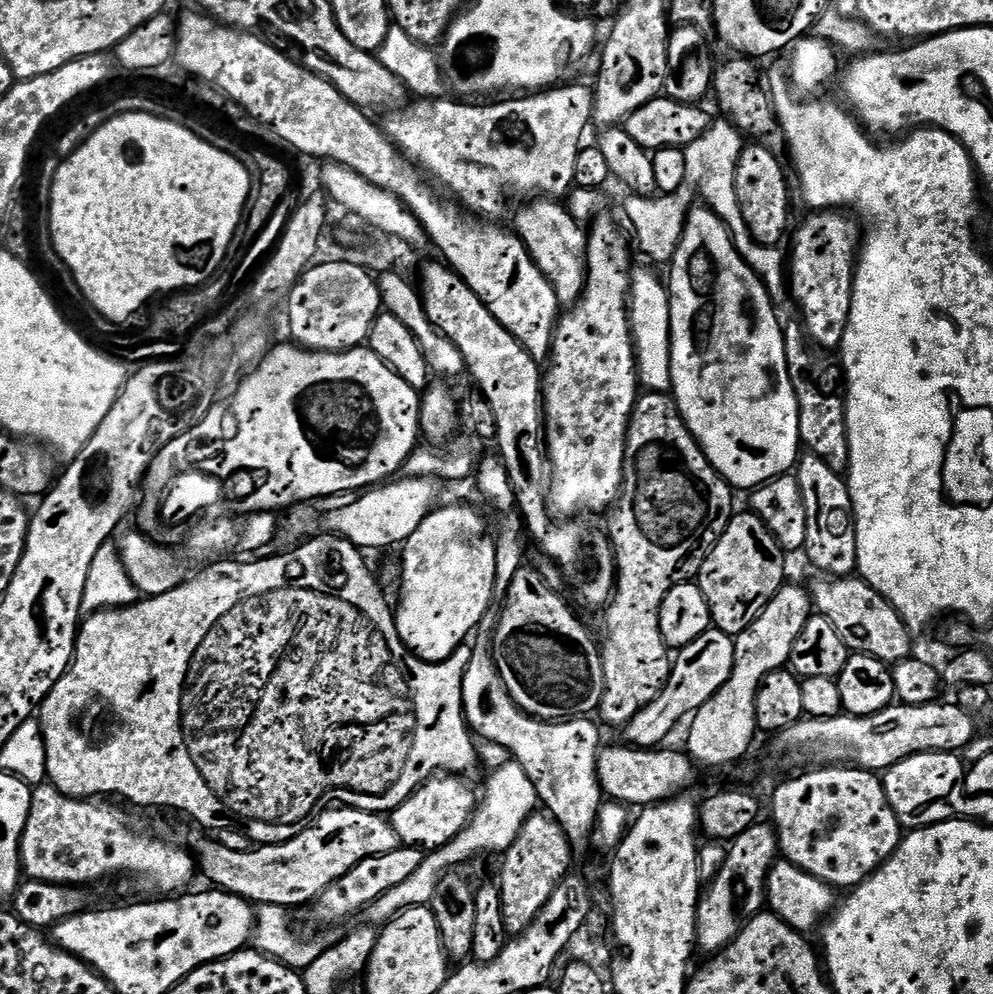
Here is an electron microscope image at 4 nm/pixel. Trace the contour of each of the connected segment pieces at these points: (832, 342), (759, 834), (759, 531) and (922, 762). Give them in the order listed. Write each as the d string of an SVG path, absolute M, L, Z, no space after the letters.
M816 210L808 215L812 216L806 217L792 236L786 284L804 315L804 328L812 335L811 343L825 350L836 350L844 340L850 318L858 259L858 224L840 210Z
M758 822L731 841L727 850L722 870L718 870L718 874L707 885L696 911L696 943L700 946L729 944L743 930L747 920L765 911L768 875L778 863L776 829L771 823Z
M751 510L737 511L732 520L726 526L722 538L712 548L712 552L706 558L706 562L700 568L698 583L706 602L710 606L712 623L718 629L721 628L729 638L735 638L742 634L742 630L750 627L766 610L766 606L778 594L778 590L784 587L784 559L786 553L778 546L774 534L766 530L766 526L754 515Z
M922 752L892 765L883 773L887 800L903 829L929 828L965 815L964 807L970 803L970 797L966 790L966 764L963 764L960 758L955 752Z

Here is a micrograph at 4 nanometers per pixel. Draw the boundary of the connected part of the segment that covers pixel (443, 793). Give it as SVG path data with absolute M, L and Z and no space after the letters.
M437 774L427 780L414 794L410 794L410 798L406 798L406 802L402 802L402 806L394 809L390 814L390 823L394 834L398 834L401 845L405 849L407 847L424 848L425 853L432 852L435 848L446 846L446 842L450 842L450 838L454 838L454 834L458 834L471 822L478 807L478 796L477 793L476 796L472 793L471 786L464 780L467 779L456 774Z

